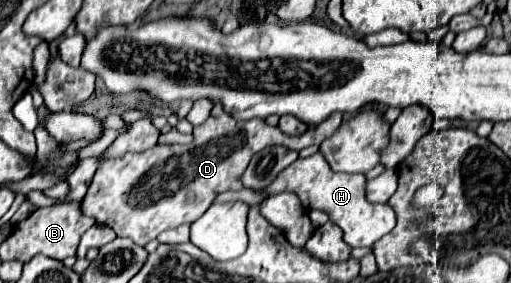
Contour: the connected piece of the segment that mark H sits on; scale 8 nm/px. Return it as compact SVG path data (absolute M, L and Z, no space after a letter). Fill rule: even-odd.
M318 151L308 159L296 159L294 165L290 165L278 179L266 189L268 195L276 195L282 191L294 191L306 211L310 209L322 209L330 215L330 221L334 221L344 231L344 241L350 247L370 247L374 241L378 241L382 235L394 229L396 225L396 213L386 203L370 203L364 199L364 175L348 175L348 173L332 173L330 167L324 161L324 155Z

